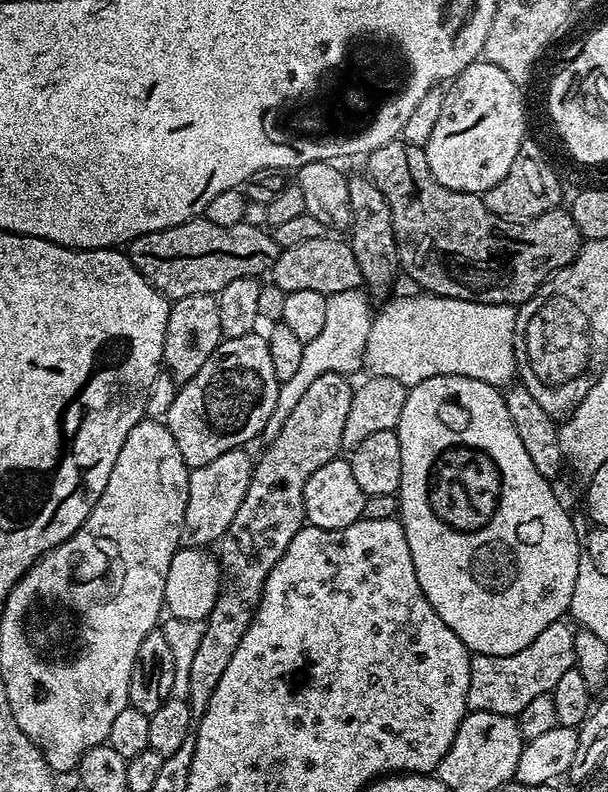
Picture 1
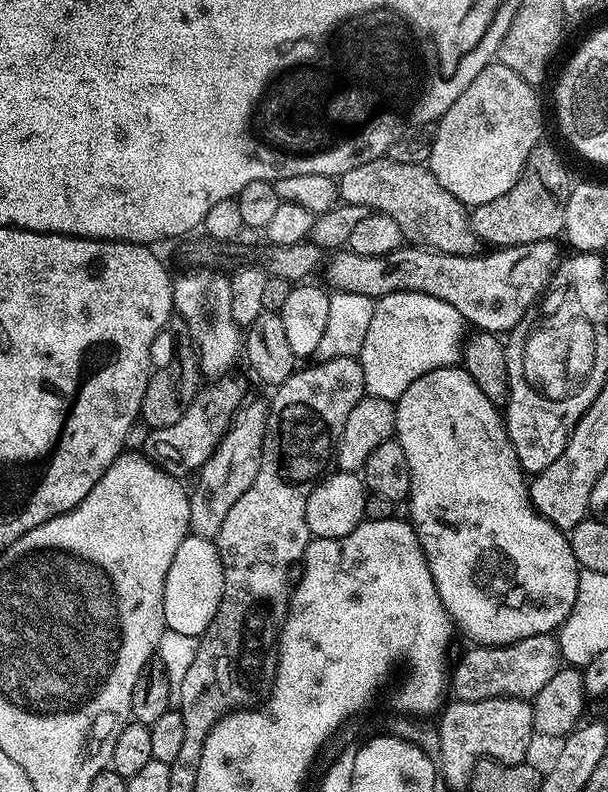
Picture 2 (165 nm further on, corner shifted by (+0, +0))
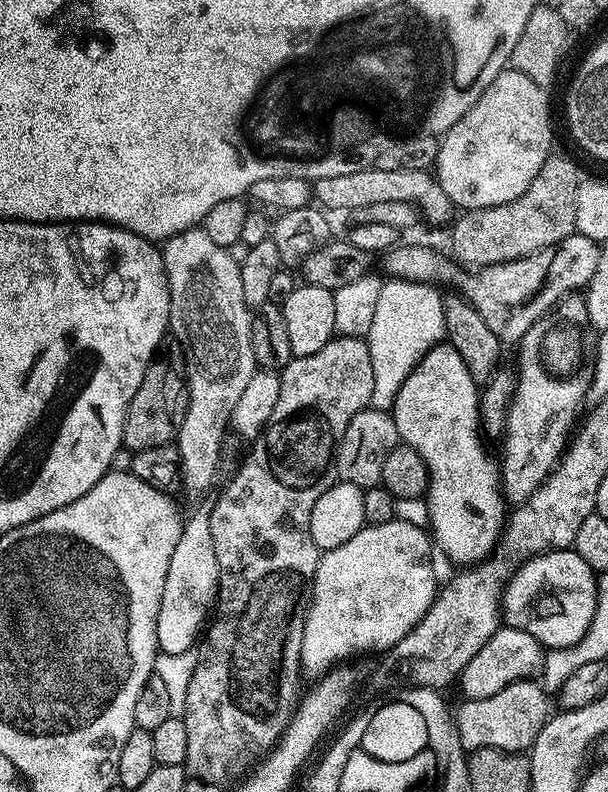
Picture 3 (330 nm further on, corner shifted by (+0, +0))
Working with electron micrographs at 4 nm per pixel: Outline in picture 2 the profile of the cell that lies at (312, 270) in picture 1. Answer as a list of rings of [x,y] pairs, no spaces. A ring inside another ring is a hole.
[[[543,240],[542,242],[534,242],[533,244],[519,244],[513,248],[496,248],[495,250],[489,251],[492,252],[489,254],[489,256],[483,256],[483,254],[477,254],[475,256],[455,256],[454,254],[446,254],[445,252],[434,252],[432,249],[425,248],[423,246],[402,246],[398,250],[394,250],[385,256],[363,256],[362,254],[354,254],[353,252],[347,250],[336,250],[329,255],[332,256],[329,258],[329,260],[327,257],[326,263],[323,265],[322,272],[324,270],[325,280],[323,280],[323,283],[327,285],[329,289],[337,292],[345,292],[346,294],[366,294],[367,296],[371,296],[373,298],[389,296],[395,292],[417,292],[418,294],[430,294],[430,298],[438,298],[450,306],[454,306],[454,310],[458,310],[458,314],[462,314],[462,318],[469,325],[471,325],[473,329],[481,332],[508,334],[511,333],[513,328],[515,328],[519,320],[521,320],[522,317],[530,311],[533,305],[539,301],[540,297],[547,289],[548,282],[551,280],[553,272],[556,271],[556,266],[558,263],[556,246],[558,246],[556,240]]]

